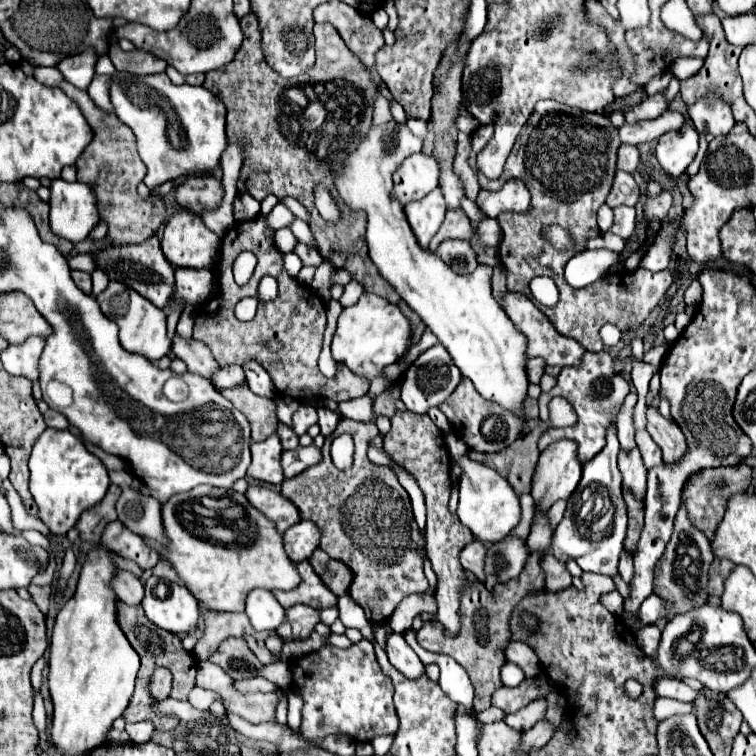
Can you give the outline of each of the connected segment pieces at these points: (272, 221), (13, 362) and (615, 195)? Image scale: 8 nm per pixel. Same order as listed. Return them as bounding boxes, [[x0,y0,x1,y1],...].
[[266,201,294,229],[2,337,44,381],[606,171,640,209]]

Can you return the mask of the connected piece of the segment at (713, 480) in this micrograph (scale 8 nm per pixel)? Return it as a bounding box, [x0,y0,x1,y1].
[682,465,752,541]

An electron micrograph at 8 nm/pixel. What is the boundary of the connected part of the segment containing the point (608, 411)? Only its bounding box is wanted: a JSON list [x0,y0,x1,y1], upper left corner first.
[538,351,630,463]

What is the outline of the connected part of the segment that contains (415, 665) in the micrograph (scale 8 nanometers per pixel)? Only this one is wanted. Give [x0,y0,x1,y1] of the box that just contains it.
[386,633,426,679]

